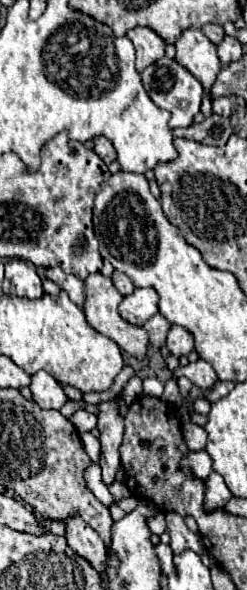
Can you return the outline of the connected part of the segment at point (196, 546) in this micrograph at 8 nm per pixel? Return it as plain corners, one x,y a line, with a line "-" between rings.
166,511
164,515
166,515
168,533
170,533
170,537
172,537
172,541
170,541
172,551
174,551
174,553
180,553
180,551
184,551
184,549
192,549
192,551
196,551
198,555
202,555
204,545
202,545
200,535
194,535
194,533
186,527
184,519
182,519
176,511

